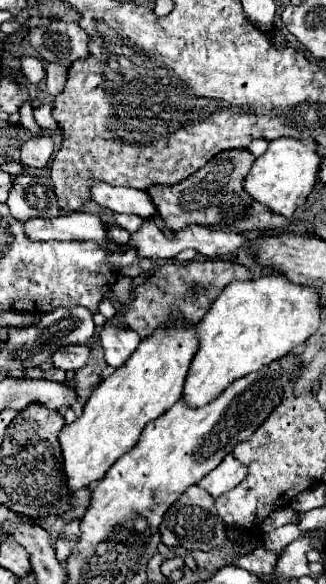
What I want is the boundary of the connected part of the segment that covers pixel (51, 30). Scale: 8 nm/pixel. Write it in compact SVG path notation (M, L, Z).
M52 19L50 25L26 29L32 47L46 61L70 67L76 59L88 55L88 35L78 23Z

